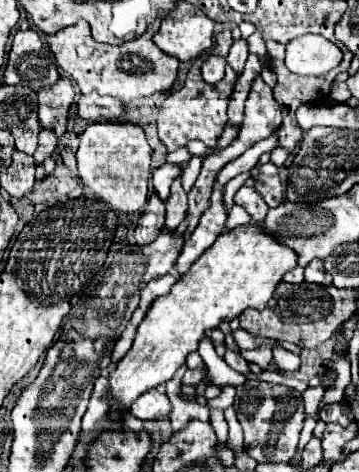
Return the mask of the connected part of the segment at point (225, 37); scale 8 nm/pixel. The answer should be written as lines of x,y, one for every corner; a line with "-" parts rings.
227,27
219,29
219,33
215,35
215,45
209,49
209,53
213,53
213,55
225,55
229,51
231,43
233,43
231,29
227,29

